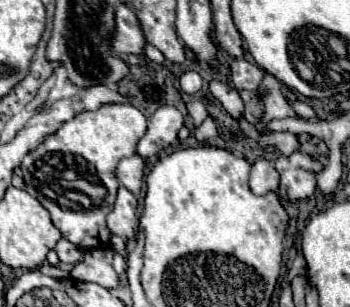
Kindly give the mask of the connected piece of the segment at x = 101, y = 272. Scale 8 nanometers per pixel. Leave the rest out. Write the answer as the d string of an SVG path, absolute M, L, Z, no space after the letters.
M88 249L80 263L72 269L72 279L98 283L106 289L116 289L120 285L118 273L112 269L112 249Z

